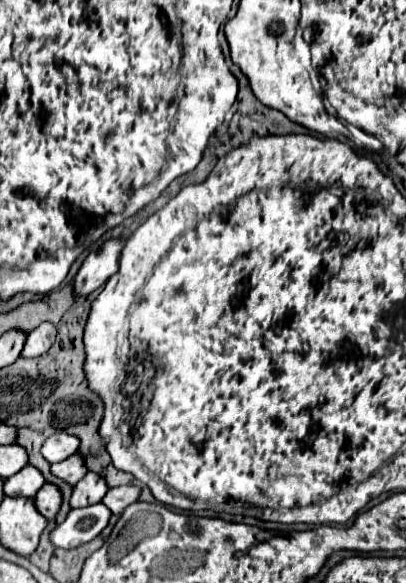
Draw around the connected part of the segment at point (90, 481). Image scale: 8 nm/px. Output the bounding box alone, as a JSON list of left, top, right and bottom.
[69,472,107,508]

